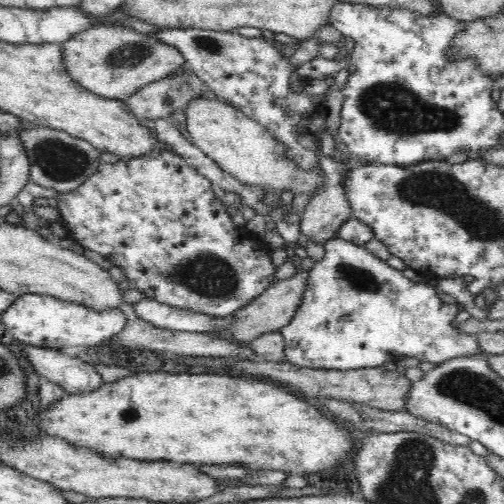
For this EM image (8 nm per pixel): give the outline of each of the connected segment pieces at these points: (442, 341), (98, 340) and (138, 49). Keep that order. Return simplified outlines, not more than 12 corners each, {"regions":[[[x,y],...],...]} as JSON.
{"regions":[[[331,239],[279,332],[300,369],[486,355],[461,308]],[[23,294],[2,322],[25,346],[99,346],[124,330],[118,306]],[[132,29],[80,30],[66,76],[124,101],[166,78],[182,53]]]}

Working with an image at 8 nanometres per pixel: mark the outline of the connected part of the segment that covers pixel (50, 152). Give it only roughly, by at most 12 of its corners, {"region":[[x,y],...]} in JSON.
{"region":[[23,126],[30,180],[59,193],[98,170],[100,151],[61,130]]}

